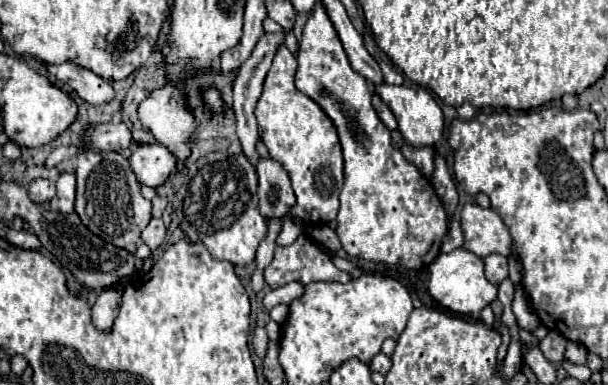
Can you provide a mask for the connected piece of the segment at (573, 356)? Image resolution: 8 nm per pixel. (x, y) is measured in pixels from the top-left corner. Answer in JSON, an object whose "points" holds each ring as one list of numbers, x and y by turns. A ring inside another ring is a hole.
{"points":[[567,342,565,348,565,359,570,361,573,364,585,364,587,358,587,350,583,344,577,344,577,342]]}

